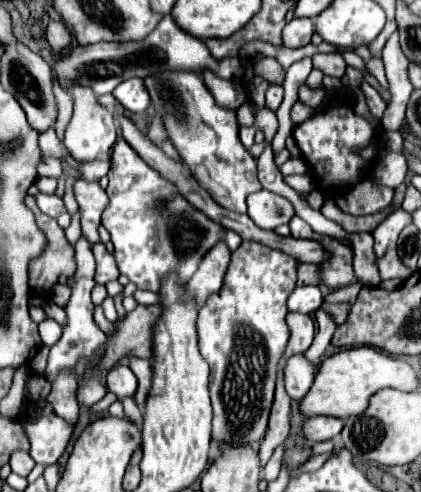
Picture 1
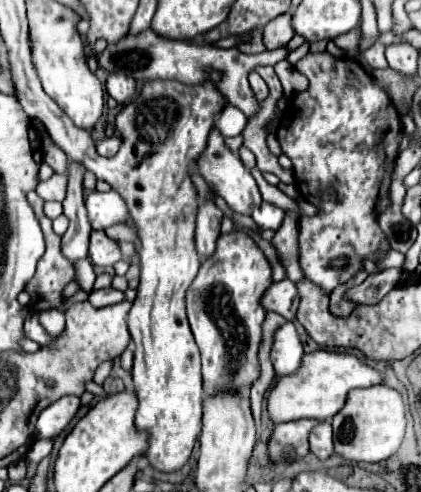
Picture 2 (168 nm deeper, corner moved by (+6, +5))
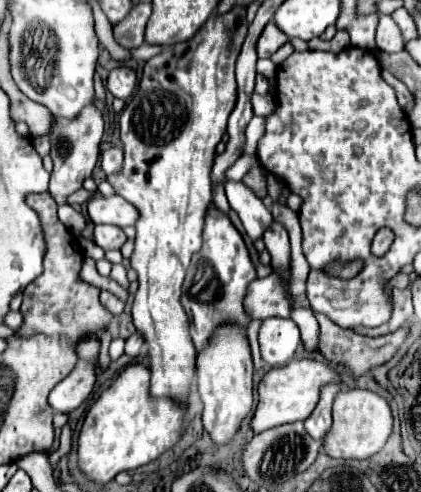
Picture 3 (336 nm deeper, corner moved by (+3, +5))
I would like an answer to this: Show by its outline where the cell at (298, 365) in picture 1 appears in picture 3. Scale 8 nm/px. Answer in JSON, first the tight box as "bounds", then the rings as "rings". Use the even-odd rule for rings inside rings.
{"bounds":[259,319,299,367],"rings":[[[265,319],[259,329],[261,359],[267,367],[289,363],[299,347],[299,329],[291,319]]]}

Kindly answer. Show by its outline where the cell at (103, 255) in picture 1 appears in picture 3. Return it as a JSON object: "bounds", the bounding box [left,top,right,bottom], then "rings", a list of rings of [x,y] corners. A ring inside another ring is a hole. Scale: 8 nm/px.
{"bounds":[95,225,127,249],"rings":[[[95,225],[95,243],[107,249],[121,249],[121,245],[127,241],[127,235],[121,227],[113,225]]]}

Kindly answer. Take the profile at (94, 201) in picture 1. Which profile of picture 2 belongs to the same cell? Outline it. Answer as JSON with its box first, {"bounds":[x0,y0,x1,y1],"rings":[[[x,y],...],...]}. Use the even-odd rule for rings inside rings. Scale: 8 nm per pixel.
{"bounds":[86,191,128,230],"rings":[[[92,191],[86,197],[86,209],[93,230],[104,230],[110,225],[116,225],[118,221],[124,221],[128,215],[126,203],[114,191],[108,193]]]}

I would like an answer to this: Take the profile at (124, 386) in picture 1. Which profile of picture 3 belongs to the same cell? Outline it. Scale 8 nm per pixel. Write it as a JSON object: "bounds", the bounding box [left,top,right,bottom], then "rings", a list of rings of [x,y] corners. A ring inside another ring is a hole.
{"bounds":[125,331,145,359],"rings":[[[135,331],[135,333],[125,341],[125,353],[127,353],[129,357],[133,357],[133,359],[135,359],[144,345],[145,339],[141,337],[141,333],[137,333],[137,331]]]}

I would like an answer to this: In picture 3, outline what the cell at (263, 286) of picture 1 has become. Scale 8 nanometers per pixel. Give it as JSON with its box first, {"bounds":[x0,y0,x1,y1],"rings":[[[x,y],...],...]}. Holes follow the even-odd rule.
{"bounds":[181,207,257,351],"rings":[[[217,207],[207,209],[205,215],[207,217],[203,225],[203,245],[197,253],[193,253],[191,265],[187,269],[187,275],[181,287],[183,291],[181,305],[187,311],[189,331],[191,331],[191,339],[197,351],[203,349],[203,345],[215,331],[215,327],[225,321],[239,323],[245,329],[245,325],[251,319],[245,315],[243,297],[245,297],[247,285],[257,277],[251,257],[247,253],[247,247],[243,243],[243,237],[233,227],[229,217]]]}

